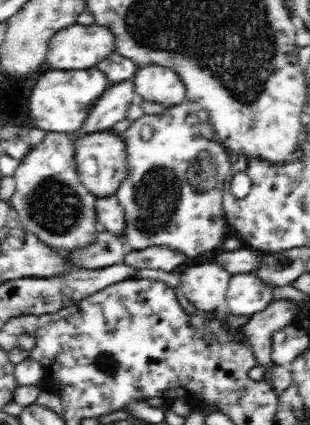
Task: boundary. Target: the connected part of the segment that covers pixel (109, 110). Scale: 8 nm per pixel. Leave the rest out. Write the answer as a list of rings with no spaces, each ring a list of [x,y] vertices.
[[[132,80],[110,85],[102,97],[91,107],[83,125],[79,129],[75,129],[73,133],[69,133],[71,139],[75,141],[84,135],[111,129],[115,123],[125,119],[125,113],[132,104],[133,95]]]

